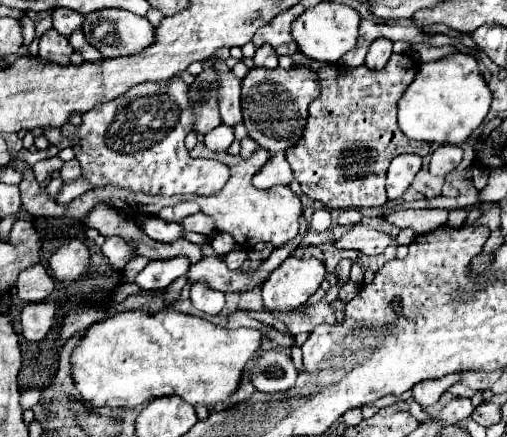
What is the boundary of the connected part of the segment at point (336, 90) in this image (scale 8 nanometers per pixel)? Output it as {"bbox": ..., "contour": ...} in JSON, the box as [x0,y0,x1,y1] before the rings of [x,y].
{"bbox":[285,53,431,211],"contour":[[[393,53],[387,65],[379,71],[371,71],[365,65],[347,67],[343,63],[325,65],[317,69],[321,91],[319,97],[311,101],[303,139],[299,139],[299,143],[295,143],[291,151],[285,151],[285,159],[289,161],[295,179],[301,183],[301,191],[309,199],[319,201],[335,211],[349,207],[381,207],[387,203],[385,175],[393,157],[401,153],[417,153],[419,157],[425,157],[431,153],[431,143],[407,139],[397,125],[397,103],[405,93],[405,89],[415,79],[417,69],[419,63],[415,63],[405,53],[401,55]]]}

